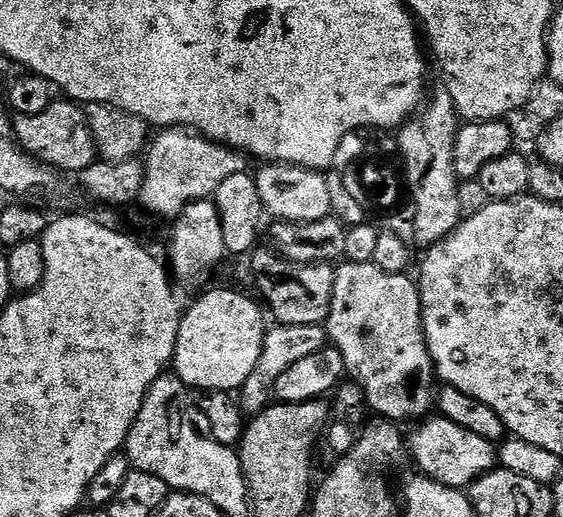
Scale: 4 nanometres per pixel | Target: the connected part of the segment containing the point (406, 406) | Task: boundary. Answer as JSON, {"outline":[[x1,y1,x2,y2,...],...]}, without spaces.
{"outline":[[347,260,340,263,335,268,333,302,325,321,328,341,339,351,341,358,345,358,347,376,365,390,368,409,376,417,392,422,422,421,437,404,437,373,423,333,419,285,409,277,407,274,385,274,381,266,371,262]]}

